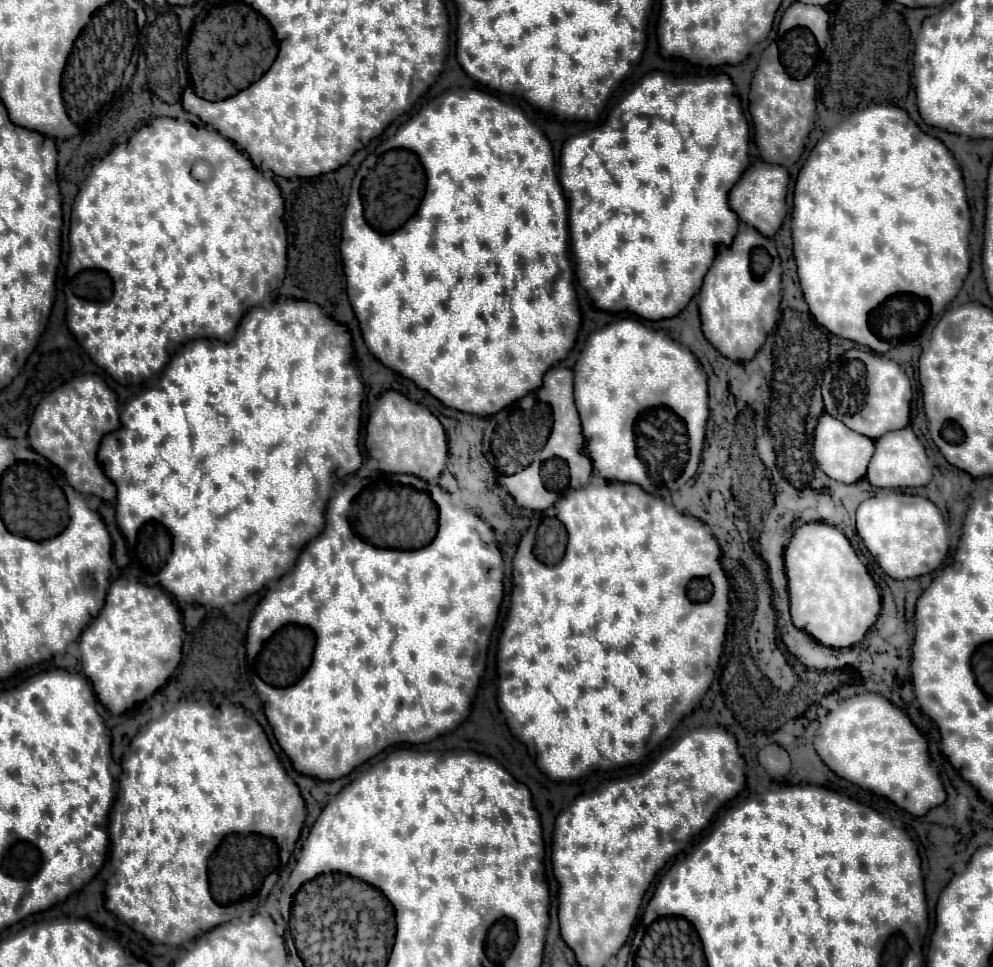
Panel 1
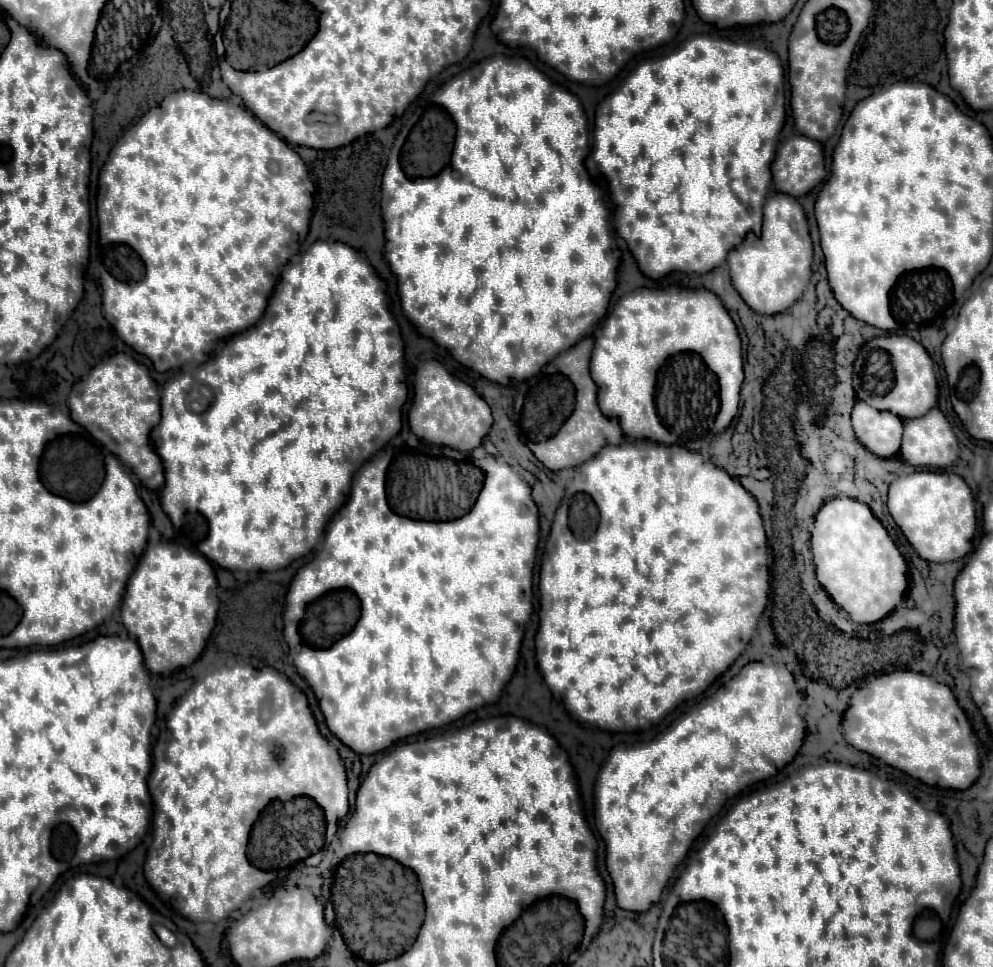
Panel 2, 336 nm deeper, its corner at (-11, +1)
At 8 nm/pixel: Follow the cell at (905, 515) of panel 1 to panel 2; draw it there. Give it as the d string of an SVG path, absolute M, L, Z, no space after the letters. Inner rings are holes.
M915 471L911 475L901 475L889 487L887 509L921 559L947 563L969 553L977 525L975 501L967 483L959 475L943 471Z

